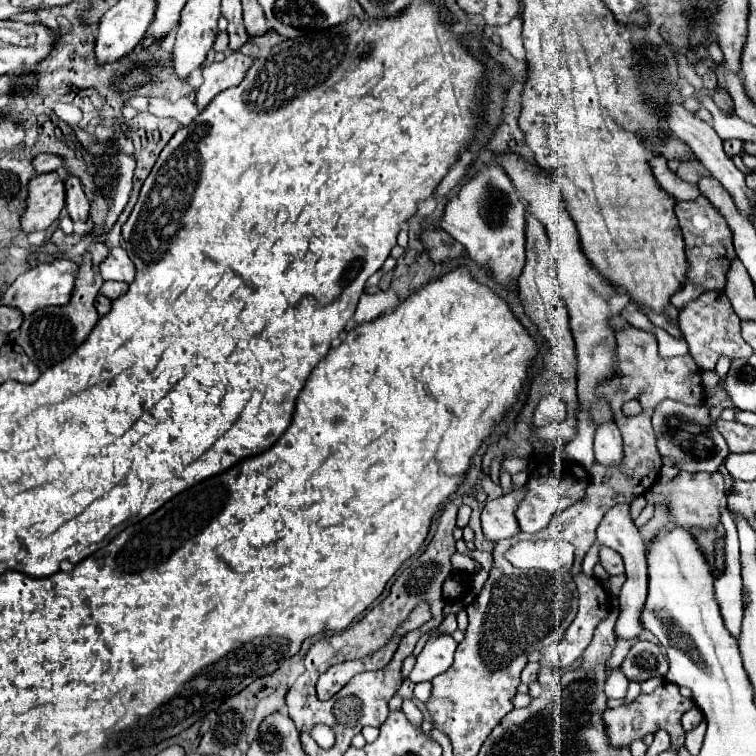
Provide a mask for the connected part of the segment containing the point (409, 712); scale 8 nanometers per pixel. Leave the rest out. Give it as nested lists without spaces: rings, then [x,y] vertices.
[[[404,701],[402,711],[404,711],[404,715],[408,717],[408,721],[410,721],[414,727],[420,729],[420,723],[422,723],[422,713],[420,713],[420,709],[418,709],[412,701]]]

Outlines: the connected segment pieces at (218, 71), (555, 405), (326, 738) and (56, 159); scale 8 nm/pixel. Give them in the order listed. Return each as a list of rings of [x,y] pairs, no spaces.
[[[232,53],[222,63],[206,65],[202,69],[204,83],[196,91],[198,109],[202,111],[220,91],[240,85],[240,81],[244,79],[244,75],[246,75],[250,65],[252,65],[252,57],[242,55],[242,53]]]
[[[554,395],[542,397],[534,411],[534,425],[548,425],[560,419],[566,419],[566,403]]]
[[[316,725],[314,729],[312,729],[312,737],[316,739],[316,743],[320,745],[320,747],[332,747],[332,743],[334,743],[334,733],[332,733],[332,729],[330,727],[326,727],[326,725]]]
[[[52,153],[38,155],[36,163],[34,163],[34,169],[38,173],[50,173],[50,171],[56,171],[60,167],[64,167],[64,159],[60,155],[52,155]]]

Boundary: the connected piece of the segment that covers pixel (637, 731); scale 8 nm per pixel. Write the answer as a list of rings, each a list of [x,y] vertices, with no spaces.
[[[662,683],[648,695],[638,695],[634,703],[628,707],[616,707],[604,711],[604,721],[608,727],[608,737],[616,747],[628,747],[634,739],[642,739],[646,733],[656,733],[656,729],[666,729],[670,733],[672,745],[684,745],[684,729],[680,725],[680,717],[694,705],[691,698],[681,695],[680,688],[672,683]]]

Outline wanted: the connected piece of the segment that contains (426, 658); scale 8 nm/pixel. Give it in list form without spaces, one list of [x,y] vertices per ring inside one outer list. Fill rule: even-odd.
[[[452,635],[430,637],[422,653],[416,657],[416,665],[410,673],[410,681],[414,683],[430,681],[432,677],[446,671],[452,665],[454,649],[456,649],[456,641],[452,639]]]

